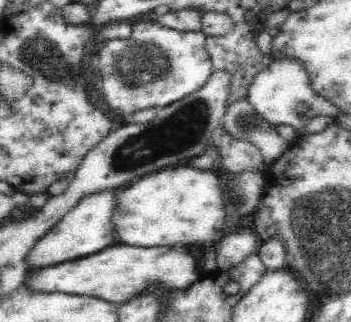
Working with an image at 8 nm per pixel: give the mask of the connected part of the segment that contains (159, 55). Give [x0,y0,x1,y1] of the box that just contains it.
[97,21,212,116]

